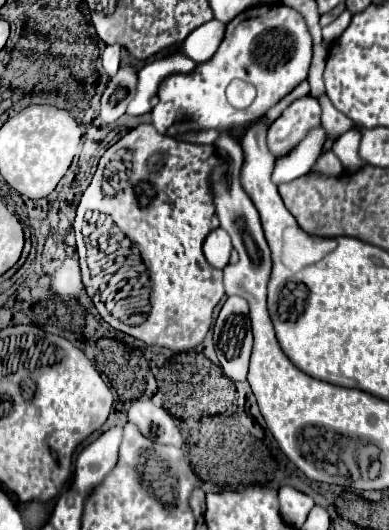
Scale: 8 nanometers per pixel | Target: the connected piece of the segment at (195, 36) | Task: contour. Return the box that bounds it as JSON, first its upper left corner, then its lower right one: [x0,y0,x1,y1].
[181,19,225,63]

